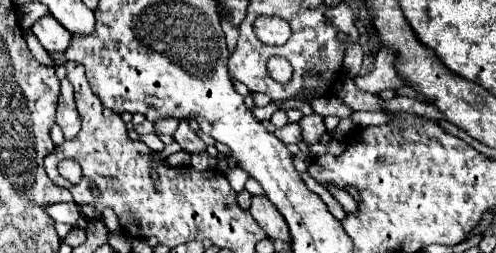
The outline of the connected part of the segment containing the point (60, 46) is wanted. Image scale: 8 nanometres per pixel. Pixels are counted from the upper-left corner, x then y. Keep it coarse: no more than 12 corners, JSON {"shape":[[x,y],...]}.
{"shape":[[52,16],[32,24],[32,32],[48,52],[64,52],[70,32]]}

